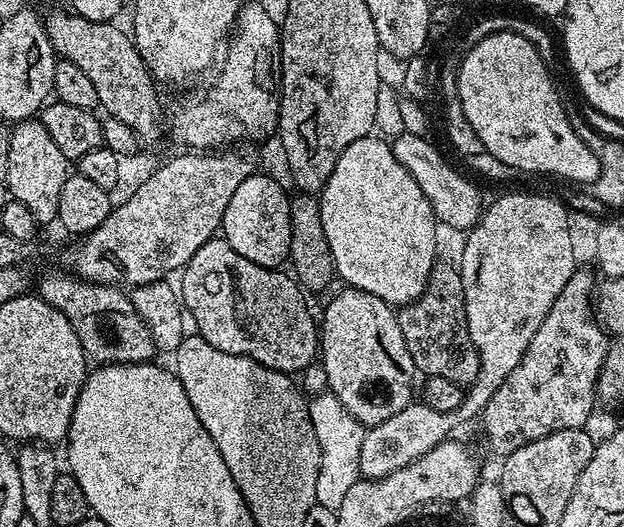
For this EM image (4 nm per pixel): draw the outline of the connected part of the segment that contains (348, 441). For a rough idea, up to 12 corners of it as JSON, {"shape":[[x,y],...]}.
{"shape":[[328,391],[310,398],[318,505],[336,510],[362,478],[366,426]]}

